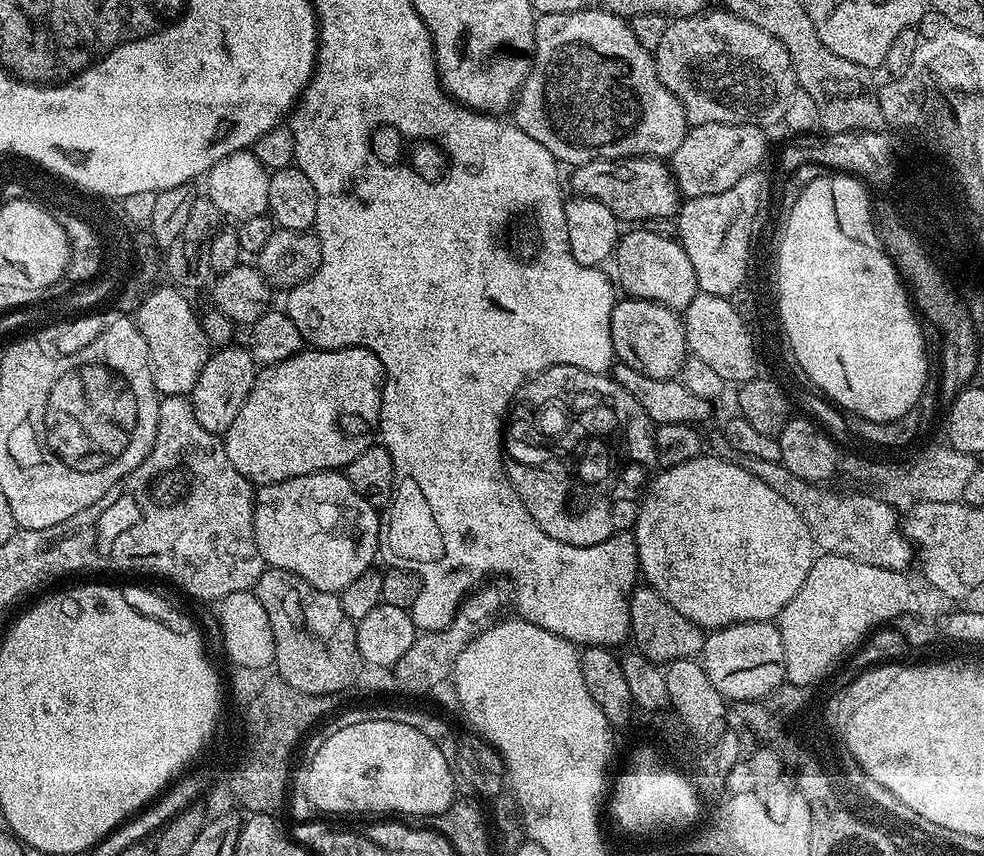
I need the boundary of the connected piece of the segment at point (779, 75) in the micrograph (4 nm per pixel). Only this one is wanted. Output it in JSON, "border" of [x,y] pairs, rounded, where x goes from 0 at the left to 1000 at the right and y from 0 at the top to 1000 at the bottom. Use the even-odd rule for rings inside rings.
{"border":[[[716,12],[709,19],[693,19],[684,22],[676,35],[673,49],[665,60],[669,91],[693,119],[700,146],[717,143],[739,145],[792,146],[799,133],[799,124],[811,102],[807,86],[807,72],[791,49],[778,35],[750,21],[745,14]]]}

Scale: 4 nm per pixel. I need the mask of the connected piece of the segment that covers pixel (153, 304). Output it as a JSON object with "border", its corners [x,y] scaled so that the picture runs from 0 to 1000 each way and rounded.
{"border":[[[153,339],[136,364],[140,386],[150,393],[150,422],[154,429],[154,445],[160,459],[168,463],[191,463],[205,437],[213,415],[213,403],[203,380],[197,355],[170,339]]]}

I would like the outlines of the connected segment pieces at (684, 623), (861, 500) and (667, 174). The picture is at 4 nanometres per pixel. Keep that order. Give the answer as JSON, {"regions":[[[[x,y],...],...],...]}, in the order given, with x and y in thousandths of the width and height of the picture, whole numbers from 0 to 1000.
{"regions":[[[[658,685],[643,686],[638,697],[640,708],[640,748],[645,761],[650,762],[659,771],[670,778],[678,778],[685,771],[701,771],[710,768],[715,759],[716,735],[710,734],[701,722],[693,722],[677,699],[670,696]]],[[[758,533],[754,541],[762,554],[766,554],[766,558],[774,558],[783,572],[799,582],[799,586],[803,586],[803,591],[815,600],[815,610],[819,610],[823,619],[825,634],[834,646],[868,652],[872,657],[910,668],[922,669],[923,662],[928,662],[929,641],[919,627],[916,604],[913,598],[911,603],[901,583],[890,577],[876,579],[872,575],[836,575],[832,564],[811,558],[803,554],[797,542],[778,540],[775,535]]],[[[637,182],[627,187],[605,187],[586,192],[580,201],[582,220],[580,223],[587,229],[604,231],[612,236],[612,241],[620,241],[626,256],[631,259],[683,255],[686,254],[693,237],[682,195],[674,186],[665,182]]]]}

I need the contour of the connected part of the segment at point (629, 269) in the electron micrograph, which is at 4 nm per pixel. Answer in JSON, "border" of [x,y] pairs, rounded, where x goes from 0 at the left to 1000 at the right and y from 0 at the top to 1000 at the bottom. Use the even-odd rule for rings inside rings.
{"border":[[[650,264],[647,271],[635,270],[631,275],[624,296],[625,304],[625,326],[631,338],[634,335],[638,340],[635,342],[641,349],[660,350],[684,362],[694,362],[701,357],[708,343],[705,311],[701,311],[701,301],[697,301],[697,292],[693,292],[690,279],[669,278],[669,273],[661,273]]]}

